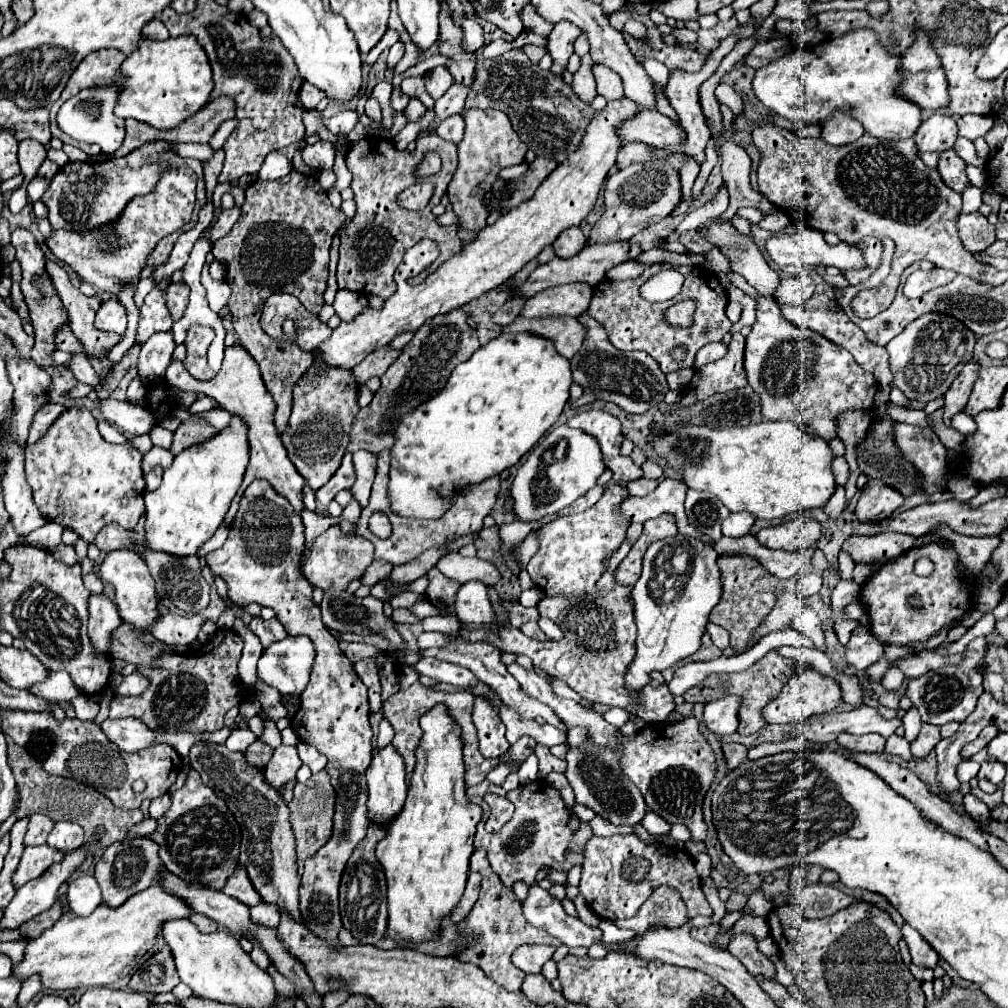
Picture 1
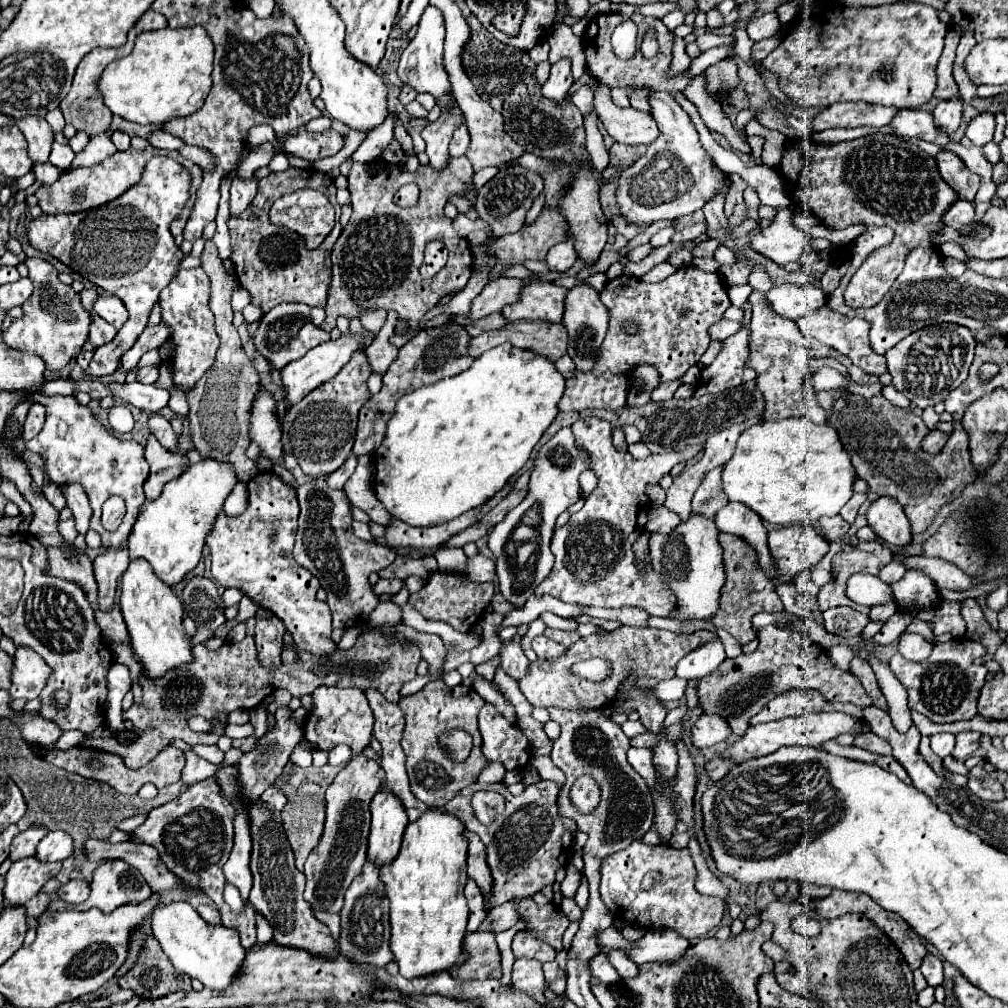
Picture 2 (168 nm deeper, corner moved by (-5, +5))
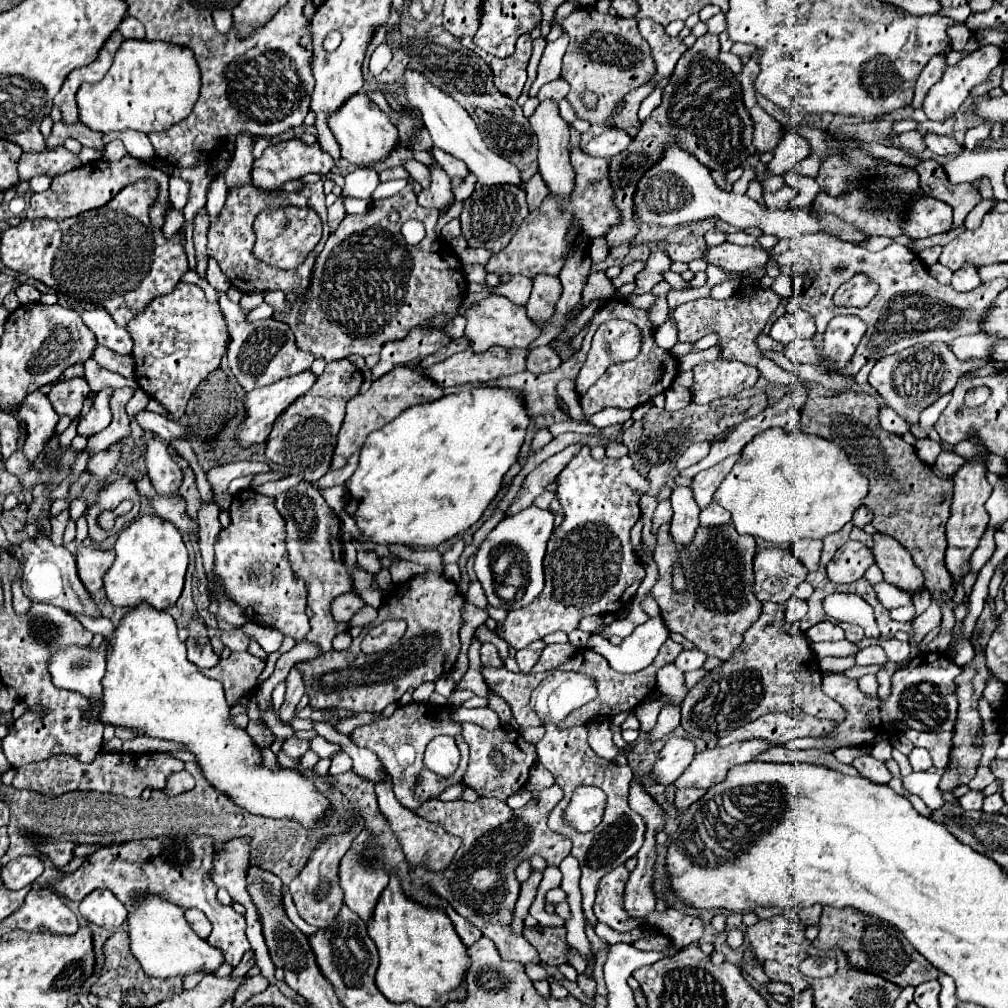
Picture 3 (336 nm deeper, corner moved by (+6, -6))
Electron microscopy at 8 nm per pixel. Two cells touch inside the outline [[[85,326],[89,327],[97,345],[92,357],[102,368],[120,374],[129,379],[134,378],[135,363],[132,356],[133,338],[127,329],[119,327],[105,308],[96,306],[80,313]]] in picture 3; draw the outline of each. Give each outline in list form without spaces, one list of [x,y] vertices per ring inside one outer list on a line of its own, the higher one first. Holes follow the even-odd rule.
[[[96,306],[90,310],[80,313],[85,326],[89,327],[96,339],[97,345],[110,348],[122,355],[132,354],[133,338],[127,332],[127,329],[119,327],[111,318],[105,308]]]
[[[96,345],[92,357],[102,368],[120,374],[127,379],[134,378],[135,363],[132,354],[122,355],[115,351],[110,351],[110,348]]]

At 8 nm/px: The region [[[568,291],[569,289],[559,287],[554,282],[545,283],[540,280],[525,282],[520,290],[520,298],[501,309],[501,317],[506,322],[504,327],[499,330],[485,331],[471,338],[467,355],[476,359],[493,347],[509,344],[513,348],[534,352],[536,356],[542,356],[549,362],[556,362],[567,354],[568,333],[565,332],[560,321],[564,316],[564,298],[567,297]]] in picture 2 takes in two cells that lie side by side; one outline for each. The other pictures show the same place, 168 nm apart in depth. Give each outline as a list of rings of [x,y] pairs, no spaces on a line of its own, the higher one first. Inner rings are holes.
[[[531,280],[520,290],[520,298],[501,309],[501,317],[506,323],[518,321],[546,321],[560,323],[564,316],[564,298],[569,289],[559,287],[554,282]]]
[[[518,321],[506,323],[499,330],[485,331],[481,335],[471,338],[468,344],[467,355],[471,358],[478,358],[482,353],[487,352],[498,345],[509,344],[513,348],[529,350],[536,356],[542,356],[549,362],[556,362],[563,355],[567,354],[568,333],[565,332],[560,323],[549,324],[546,321]]]

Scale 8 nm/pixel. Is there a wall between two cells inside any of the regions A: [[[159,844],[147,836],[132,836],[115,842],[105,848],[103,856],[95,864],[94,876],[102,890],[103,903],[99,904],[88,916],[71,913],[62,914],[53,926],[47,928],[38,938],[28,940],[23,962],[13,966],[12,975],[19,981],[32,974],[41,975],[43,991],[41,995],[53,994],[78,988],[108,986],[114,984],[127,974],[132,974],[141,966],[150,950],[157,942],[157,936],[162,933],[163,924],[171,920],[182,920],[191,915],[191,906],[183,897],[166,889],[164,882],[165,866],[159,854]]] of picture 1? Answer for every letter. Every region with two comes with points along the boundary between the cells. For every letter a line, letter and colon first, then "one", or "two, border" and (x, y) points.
A: two, border (161, 884), (154, 883), (141, 891), (133, 893), (115, 907), (110, 907), (103, 903)

